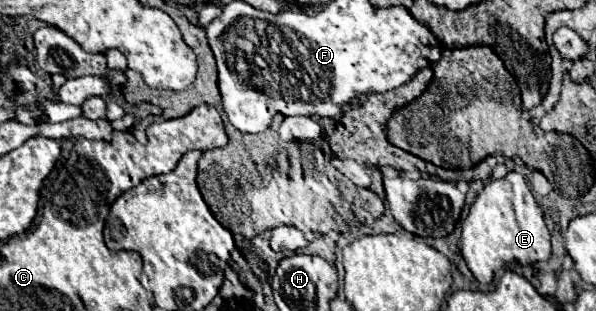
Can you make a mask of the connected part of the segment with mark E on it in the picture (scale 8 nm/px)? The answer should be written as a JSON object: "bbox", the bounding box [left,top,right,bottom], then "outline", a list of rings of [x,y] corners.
{"bbox":[459,171,551,283],"outline":[[[509,171],[503,179],[487,181],[483,191],[473,201],[469,215],[461,223],[459,249],[479,283],[491,283],[493,273],[505,263],[517,261],[521,265],[547,261],[551,255],[549,229],[543,221],[543,211],[539,209],[533,193],[521,173]]]}

